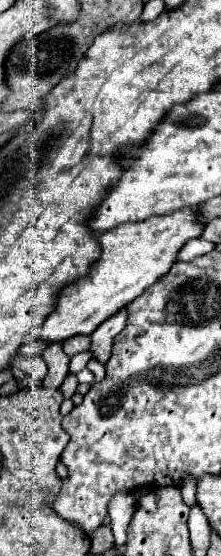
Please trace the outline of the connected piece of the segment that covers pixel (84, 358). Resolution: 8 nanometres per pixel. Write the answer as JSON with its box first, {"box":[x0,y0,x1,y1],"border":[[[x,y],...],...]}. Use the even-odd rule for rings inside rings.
{"box":[69,350,91,374],"border":[[[87,350],[87,352],[81,352],[79,356],[73,356],[73,358],[71,358],[71,364],[69,364],[69,372],[77,374],[79,370],[83,370],[83,368],[87,366],[89,360],[91,360],[91,352],[89,352],[89,350]]]}

